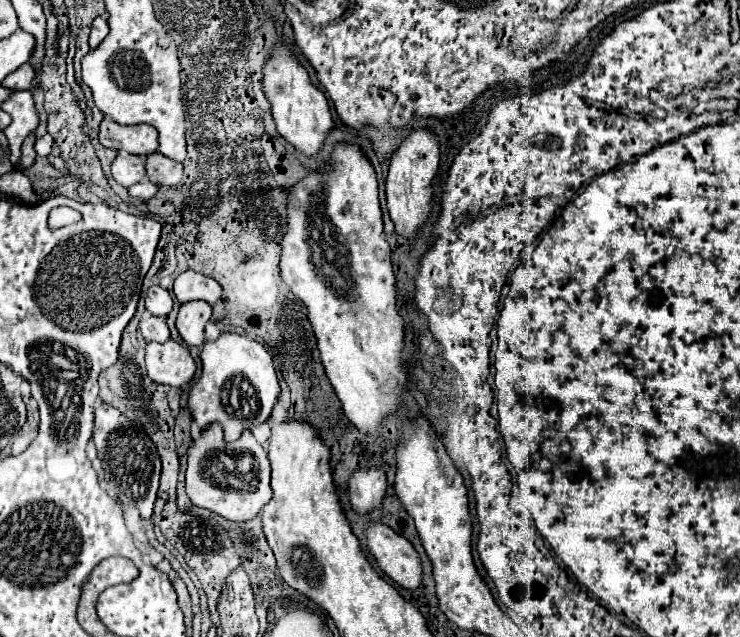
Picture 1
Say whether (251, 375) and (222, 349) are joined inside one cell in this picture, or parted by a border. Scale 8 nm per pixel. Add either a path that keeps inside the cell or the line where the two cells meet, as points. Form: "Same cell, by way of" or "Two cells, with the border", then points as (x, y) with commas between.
Same cell, by way of (241, 359)

